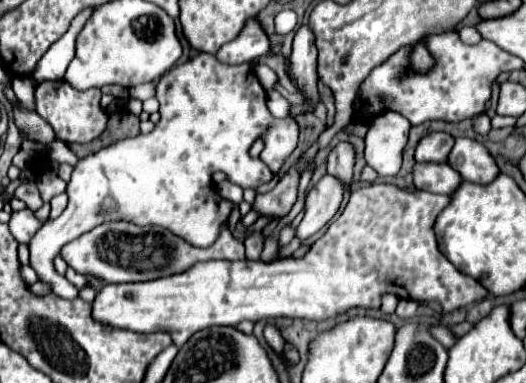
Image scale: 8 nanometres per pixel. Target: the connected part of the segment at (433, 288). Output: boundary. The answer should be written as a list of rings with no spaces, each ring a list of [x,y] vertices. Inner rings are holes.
[[[372,183],[368,187],[354,189],[350,193],[346,209],[340,217],[330,223],[326,233],[310,247],[310,251],[300,259],[276,259],[272,263],[264,261],[226,261],[212,259],[196,263],[184,273],[144,281],[144,283],[120,283],[104,285],[92,303],[92,319],[116,329],[130,329],[138,333],[166,331],[172,335],[176,347],[182,347],[196,331],[214,325],[238,325],[240,321],[260,321],[276,317],[302,317],[312,321],[322,321],[342,313],[350,307],[380,307],[382,293],[394,293],[400,299],[426,299],[438,301],[446,313],[482,301],[488,291],[472,277],[456,271],[454,265],[442,255],[438,239],[434,233],[436,215],[440,215],[450,205],[448,195],[434,195],[430,191],[406,193],[404,189],[388,183]]]

